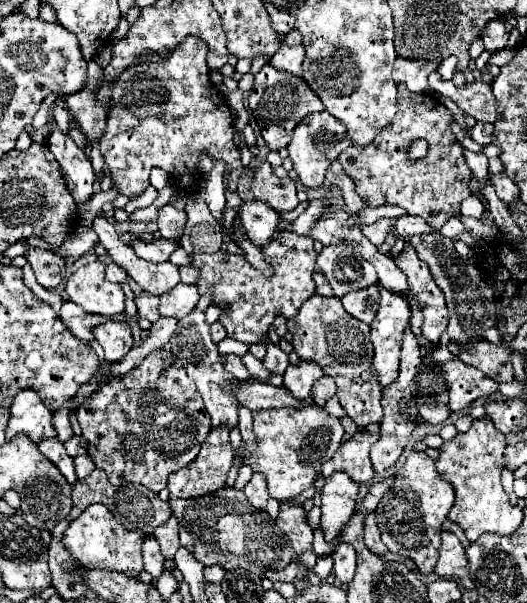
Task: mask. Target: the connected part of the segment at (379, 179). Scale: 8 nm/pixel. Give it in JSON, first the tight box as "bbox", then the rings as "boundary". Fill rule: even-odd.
{"bbox":[338,93,472,229],"boundary":[[[408,93],[408,111],[406,111],[406,107],[402,107],[400,113],[396,115],[396,119],[388,127],[384,127],[384,131],[380,131],[376,135],[376,139],[364,151],[356,151],[356,147],[348,147],[344,153],[340,153],[338,161],[342,163],[346,175],[354,181],[356,193],[362,197],[362,201],[366,205],[370,205],[370,207],[400,205],[410,215],[420,215],[434,229],[440,229],[450,217],[460,213],[460,203],[470,195],[468,181],[470,181],[472,171],[466,165],[462,145],[456,141],[456,135],[452,133],[452,123],[454,123],[452,111],[446,109],[438,101],[438,97],[434,97],[432,93]],[[412,139],[426,139],[430,143],[426,159],[408,163],[406,153],[408,153],[408,143],[412,143]]]}

